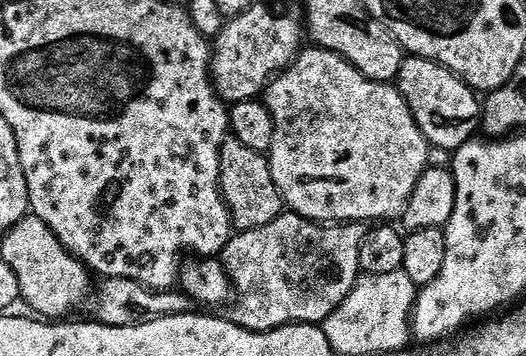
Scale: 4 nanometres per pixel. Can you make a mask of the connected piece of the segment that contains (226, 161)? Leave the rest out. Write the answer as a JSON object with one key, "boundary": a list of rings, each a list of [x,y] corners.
{"boundary":[[[228,136],[221,147],[221,167],[219,168],[219,189],[231,213],[231,224],[236,230],[265,227],[265,223],[273,223],[285,211],[283,197],[277,191],[277,183],[273,183],[271,162],[266,156],[250,147],[245,147],[237,138]]]}

